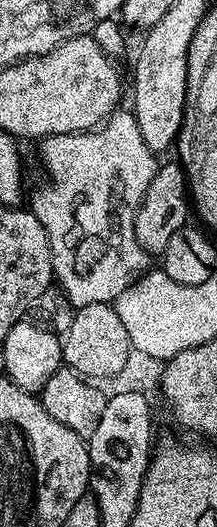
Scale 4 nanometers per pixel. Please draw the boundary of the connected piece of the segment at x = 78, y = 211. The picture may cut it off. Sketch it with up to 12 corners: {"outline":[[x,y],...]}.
{"outline":[[131,111],[42,138],[31,197],[72,306],[148,272],[157,168]]}

